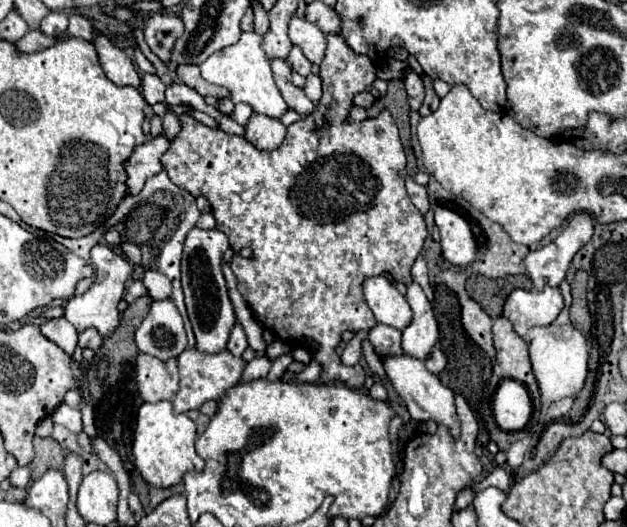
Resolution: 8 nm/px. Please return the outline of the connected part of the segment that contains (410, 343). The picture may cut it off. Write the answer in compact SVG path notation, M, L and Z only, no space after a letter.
M415 282L407 286L405 296L413 308L413 322L409 324L409 328L403 330L403 344L401 346L403 346L405 354L419 358L419 360L425 360L439 338L433 308L431 308L431 302L427 300L425 292L421 290L421 286Z

